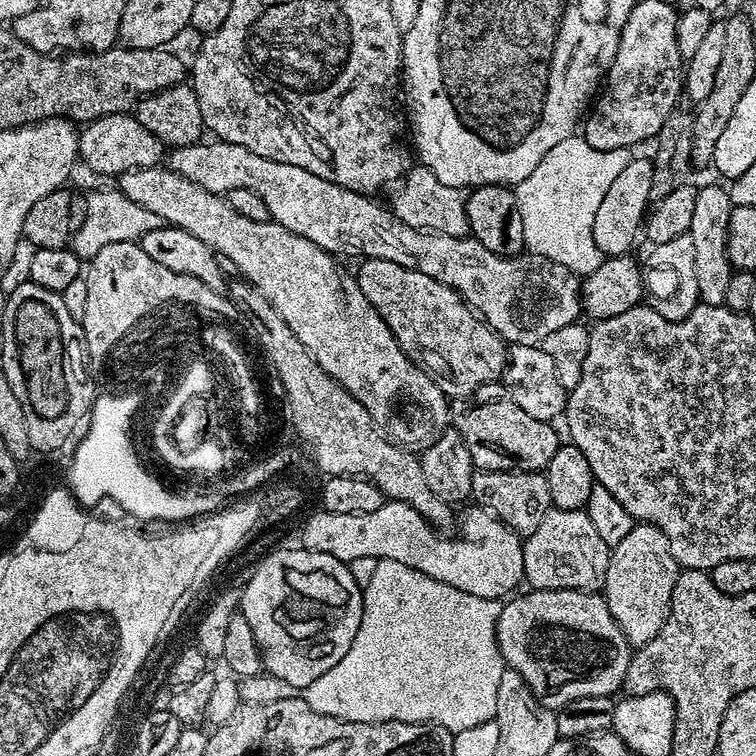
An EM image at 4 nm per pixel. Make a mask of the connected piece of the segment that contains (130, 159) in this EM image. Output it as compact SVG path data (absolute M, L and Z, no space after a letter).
M112 112L108 116L100 116L96 120L85 123L80 132L79 159L92 172L100 176L119 178L123 172L133 172L139 168L154 168L166 156L166 145L142 122L136 120L135 115L122 112Z

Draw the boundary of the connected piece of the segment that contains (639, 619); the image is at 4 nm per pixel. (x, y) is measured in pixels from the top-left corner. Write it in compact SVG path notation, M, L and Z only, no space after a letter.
M633 523L630 534L611 549L602 595L629 644L639 646L650 642L650 638L662 630L670 614L677 571L674 554L670 554L670 542L654 524Z

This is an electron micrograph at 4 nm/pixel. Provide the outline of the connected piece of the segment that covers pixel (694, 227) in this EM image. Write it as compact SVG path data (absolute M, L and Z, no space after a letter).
M708 184L697 191L694 218L690 218L687 235L691 236L694 242L694 278L698 278L701 304L723 304L726 298L726 289L734 271L726 254L728 223L733 207L727 187L719 188L716 184Z

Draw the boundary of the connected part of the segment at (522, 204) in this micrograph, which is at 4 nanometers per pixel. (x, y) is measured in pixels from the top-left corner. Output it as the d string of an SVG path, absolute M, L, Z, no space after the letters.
M580 134L566 138L566 142L558 142L558 146L554 146L554 150L550 150L550 154L546 154L546 158L538 162L536 169L514 188L518 198L518 211L522 213L525 249L531 255L550 258L550 262L566 266L581 278L598 270L598 266L606 259L592 237L598 205L602 203L602 198L606 198L606 190L610 190L614 178L618 178L618 174L622 174L624 167L633 159L633 153L627 148L594 150L594 146L590 146L590 142L586 142Z

